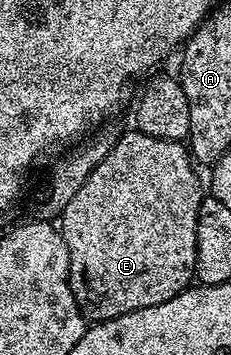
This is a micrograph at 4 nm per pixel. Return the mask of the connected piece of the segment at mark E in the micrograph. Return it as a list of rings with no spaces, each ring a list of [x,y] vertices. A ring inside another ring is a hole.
[[[138,131],[125,133],[121,138],[114,140],[103,158],[67,204],[65,210],[59,216],[59,228],[63,239],[67,243],[69,252],[69,282],[71,291],[75,295],[77,305],[90,322],[110,321],[113,317],[127,315],[131,311],[139,311],[143,307],[155,307],[159,303],[167,303],[167,299],[178,297],[185,289],[190,288],[197,272],[197,220],[199,219],[199,207],[203,200],[201,193],[201,181],[197,178],[198,170],[194,168],[195,162],[186,146],[180,141],[168,141],[167,139],[153,138],[151,135]]]

